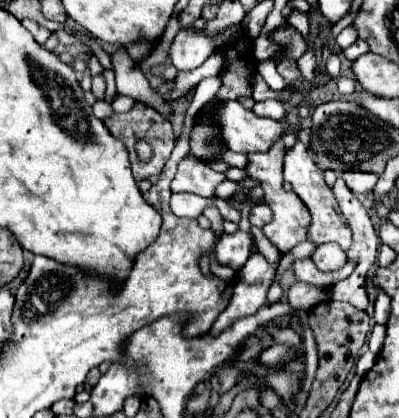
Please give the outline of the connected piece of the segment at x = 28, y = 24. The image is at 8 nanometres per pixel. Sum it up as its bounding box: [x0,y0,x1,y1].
[23,20,49,44]

